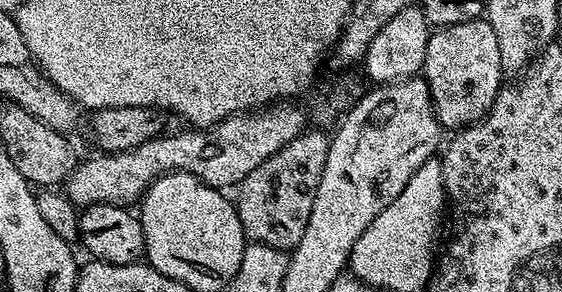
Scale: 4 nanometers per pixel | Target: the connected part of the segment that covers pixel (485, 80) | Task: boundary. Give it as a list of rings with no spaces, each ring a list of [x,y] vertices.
[[[488,19],[468,20],[430,31],[423,79],[431,90],[433,109],[442,129],[460,130],[485,119],[503,86],[499,42]]]

